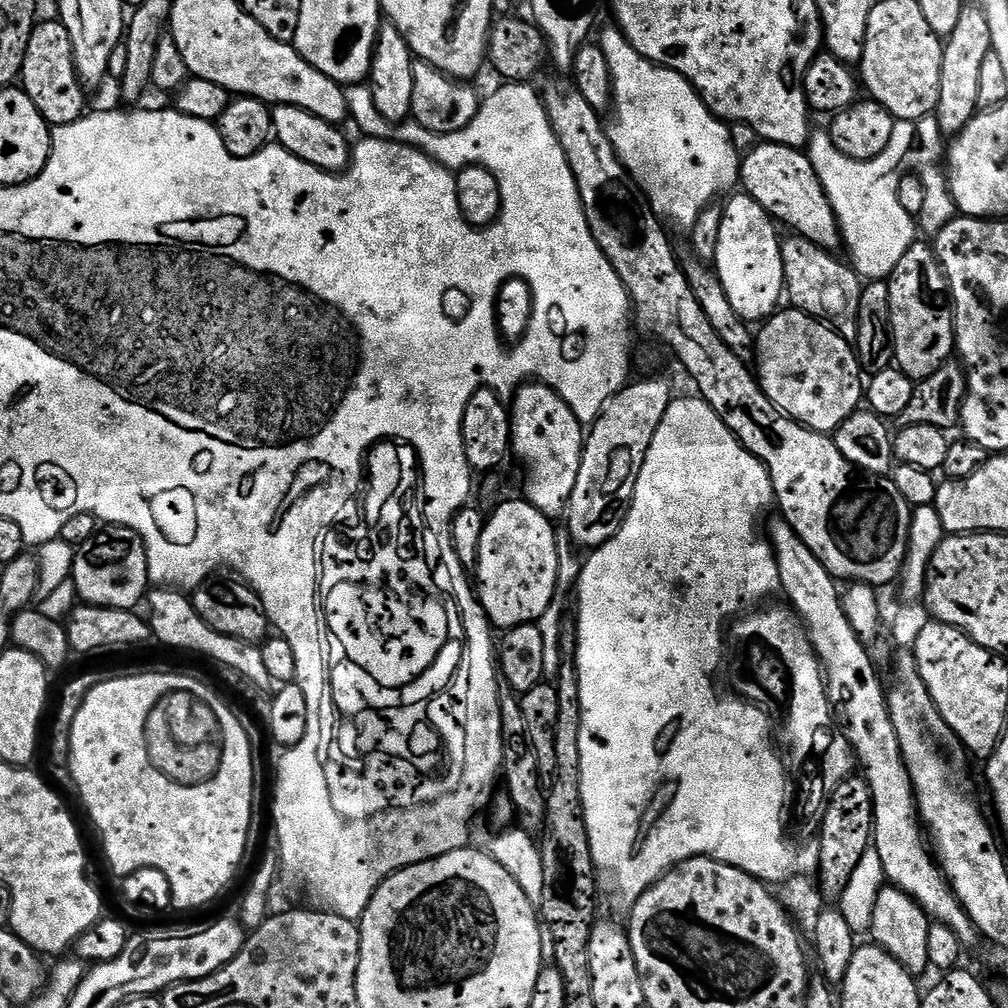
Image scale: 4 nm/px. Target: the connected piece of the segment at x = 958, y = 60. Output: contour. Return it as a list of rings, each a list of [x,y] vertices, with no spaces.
[[[966,2],[954,33],[947,37],[943,50],[939,106],[934,115],[945,137],[957,136],[977,114],[981,68],[986,58],[989,57],[991,49],[991,32],[982,7],[976,2]]]

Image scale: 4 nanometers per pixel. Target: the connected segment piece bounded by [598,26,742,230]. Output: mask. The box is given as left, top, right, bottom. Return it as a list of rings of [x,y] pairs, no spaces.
[[[609,26],[598,37],[598,43],[612,75],[612,124],[610,120],[606,128],[608,138],[629,177],[638,185],[647,203],[652,205],[652,211],[669,225],[677,224],[684,230],[690,230],[694,222],[698,222],[698,214],[710,207],[715,196],[728,191],[731,193],[731,188],[740,184],[742,156],[736,153],[736,144],[732,141],[733,129],[704,105],[685,76],[638,54],[631,39],[619,28]]]

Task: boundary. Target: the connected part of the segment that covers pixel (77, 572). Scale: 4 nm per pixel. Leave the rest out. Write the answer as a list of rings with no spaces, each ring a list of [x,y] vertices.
[[[104,526],[97,530],[86,543],[75,549],[70,584],[76,587],[84,604],[92,604],[95,608],[117,608],[127,612],[139,609],[150,588],[148,563],[142,538],[132,528]]]

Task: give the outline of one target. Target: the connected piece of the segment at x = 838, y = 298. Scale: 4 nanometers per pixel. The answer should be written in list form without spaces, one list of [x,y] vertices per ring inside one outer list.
[[[788,234],[781,239],[782,270],[786,300],[797,312],[804,312],[816,320],[836,329],[845,338],[855,337],[858,306],[860,305],[861,277],[847,263],[839,264],[833,253],[803,240],[801,236]]]

